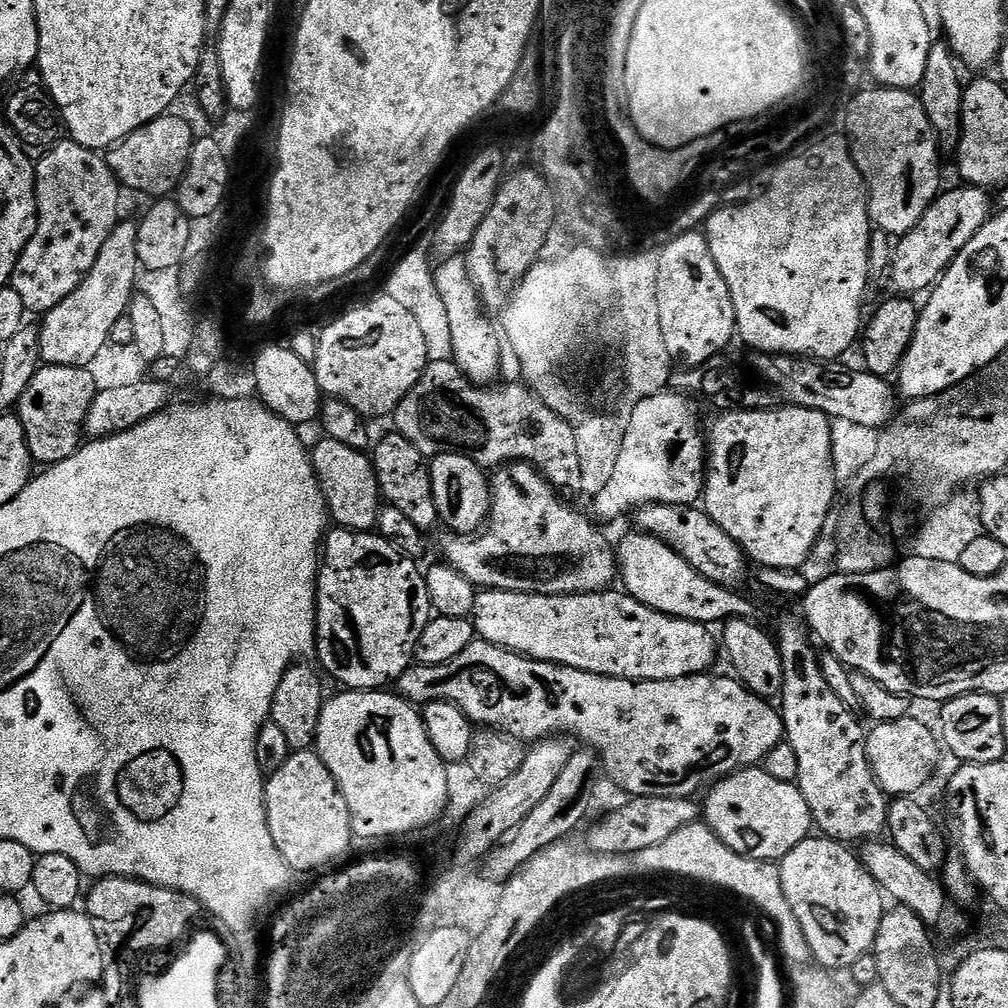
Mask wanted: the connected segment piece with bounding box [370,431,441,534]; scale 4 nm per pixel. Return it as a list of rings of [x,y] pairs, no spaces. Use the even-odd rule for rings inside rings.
[[[394,431],[386,435],[382,442],[378,442],[370,459],[372,465],[376,467],[381,497],[394,510],[402,510],[402,514],[406,514],[406,518],[410,518],[410,522],[414,522],[414,526],[418,526],[420,532],[431,533],[431,528],[435,524],[439,525],[441,518],[438,514],[438,506],[434,502],[432,470],[429,461],[418,450],[418,446],[414,446],[410,438]]]

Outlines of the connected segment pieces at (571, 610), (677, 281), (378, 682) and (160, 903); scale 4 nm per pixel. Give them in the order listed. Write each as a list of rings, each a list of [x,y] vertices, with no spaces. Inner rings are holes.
[[[484,590],[476,597],[471,619],[481,640],[489,640],[499,648],[508,648],[534,660],[586,670],[590,674],[623,680],[677,680],[683,676],[698,676],[711,669],[708,667],[716,660],[718,640],[708,633],[711,631],[705,625],[656,612],[623,590],[612,591],[575,592],[573,596],[535,596],[533,592]]]
[[[682,231],[659,249],[658,307],[662,333],[672,361],[686,368],[701,368],[710,358],[721,355],[724,347],[738,336],[736,311],[726,278],[722,278],[722,270],[718,270],[718,262],[710,254],[707,235],[698,231]]]
[[[333,527],[325,535],[320,573],[316,575],[315,655],[320,656],[319,667],[345,689],[384,690],[391,680],[399,681],[400,675],[412,667],[418,638],[434,616],[424,572],[416,564],[419,563],[413,557],[399,552],[375,531],[352,532]]]
[[[106,876],[95,881],[92,889],[87,889],[88,905],[86,911],[93,921],[101,925],[120,926],[123,920],[132,920],[135,916],[140,916],[141,924],[135,929],[139,936],[181,936],[186,934],[193,927],[196,915],[201,915],[200,903],[193,896],[188,896],[185,892],[176,892],[173,888],[159,888],[153,884],[147,884],[141,880],[127,880],[125,876]]]

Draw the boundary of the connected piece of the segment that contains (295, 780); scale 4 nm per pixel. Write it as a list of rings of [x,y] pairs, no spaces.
[[[315,751],[293,752],[286,762],[282,762],[282,770],[267,777],[264,805],[270,838],[274,838],[274,846],[289,869],[319,873],[329,867],[327,864],[342,859],[354,841],[346,798],[342,798],[334,774],[326,770]]]

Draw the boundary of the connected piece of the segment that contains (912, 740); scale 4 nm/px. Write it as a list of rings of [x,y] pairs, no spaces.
[[[909,714],[903,716],[900,720],[886,722],[885,724],[877,723],[876,728],[867,733],[868,741],[866,742],[866,754],[872,767],[874,778],[882,786],[882,790],[890,798],[897,796],[915,797],[916,792],[920,792],[928,784],[928,779],[936,772],[936,767],[940,764],[940,752],[942,753],[942,744],[938,739],[937,733],[932,732],[920,720],[915,720],[915,715]]]

